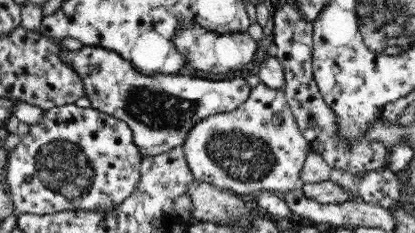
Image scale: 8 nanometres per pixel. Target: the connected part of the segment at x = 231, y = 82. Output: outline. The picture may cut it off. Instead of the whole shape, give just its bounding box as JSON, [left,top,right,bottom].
[59,45,252,158]

